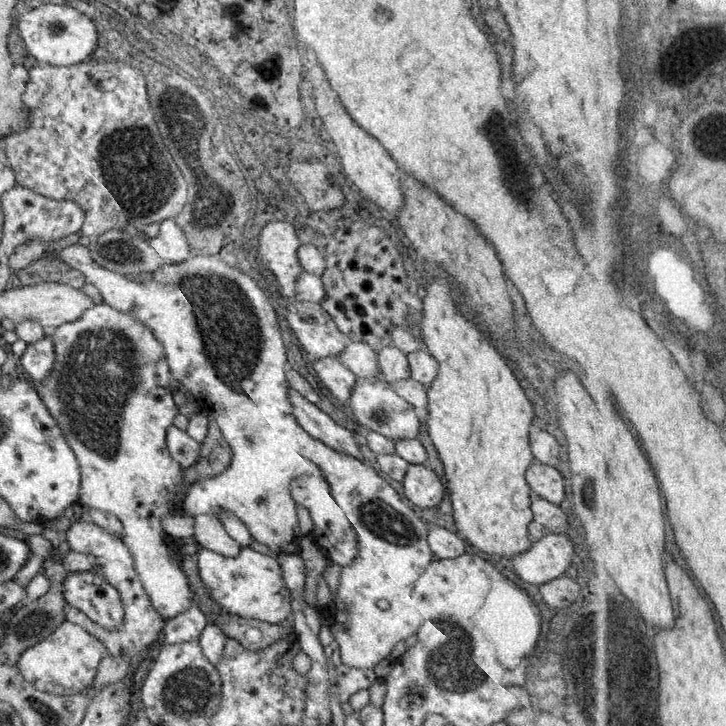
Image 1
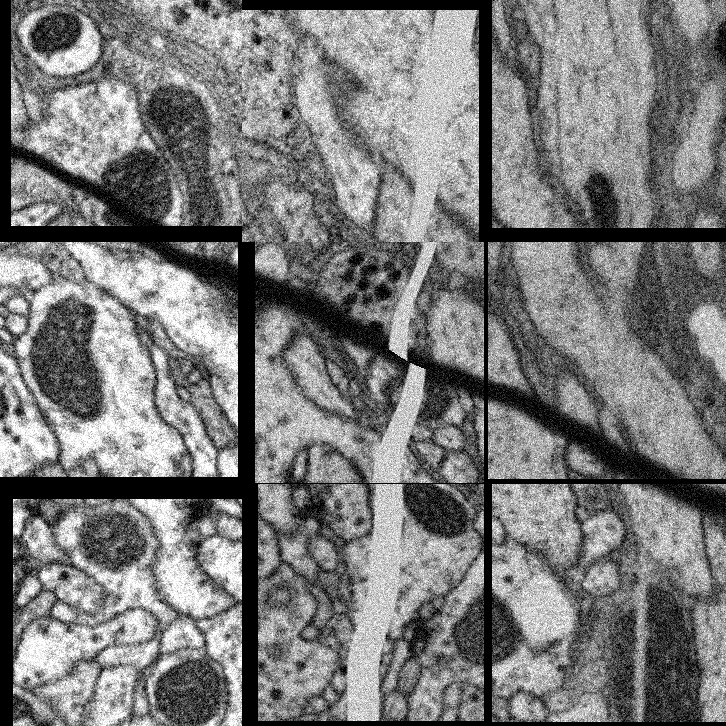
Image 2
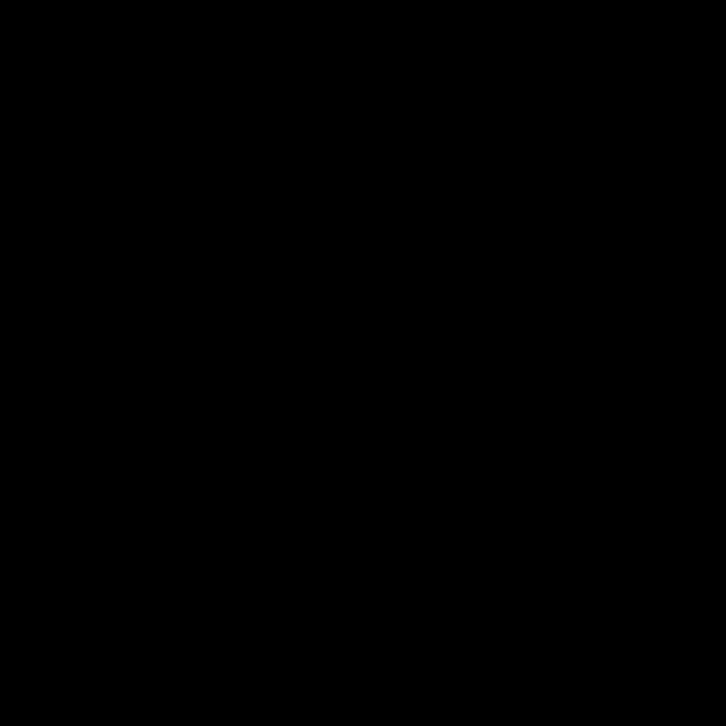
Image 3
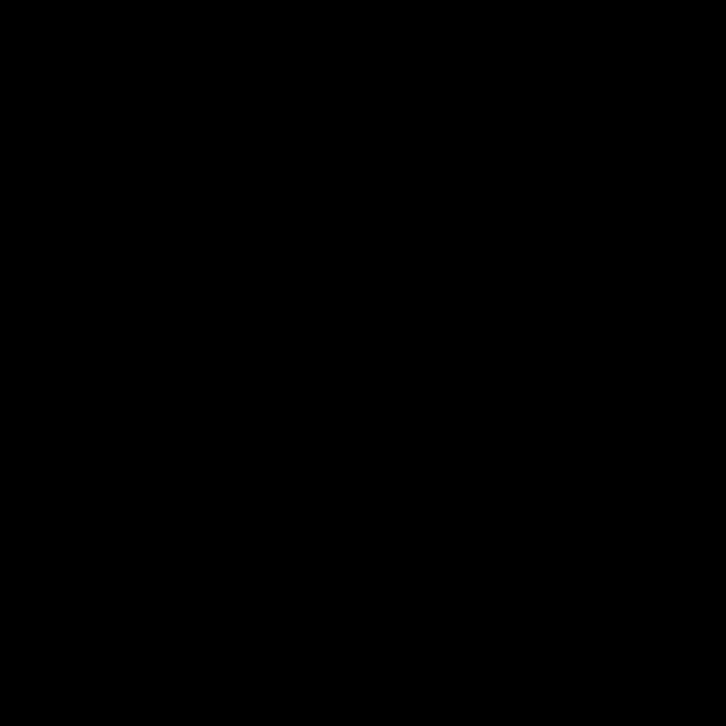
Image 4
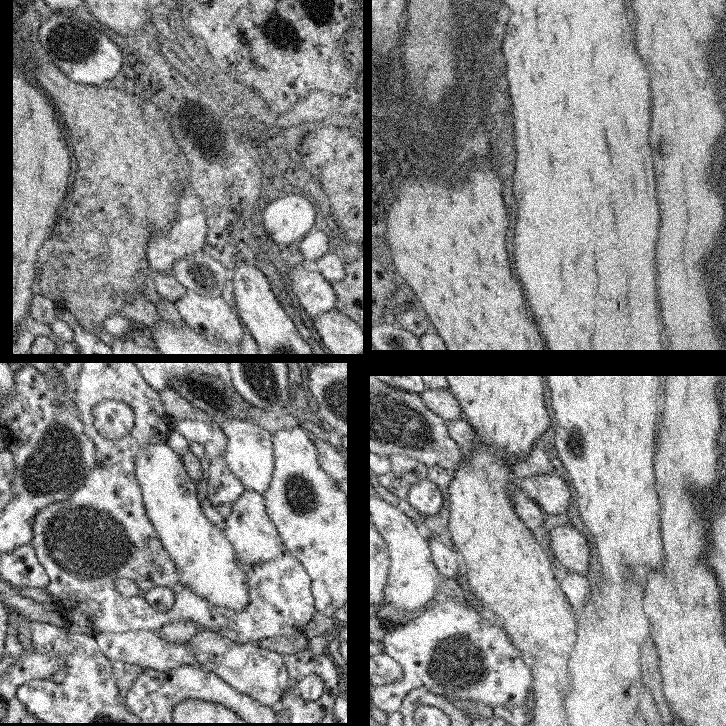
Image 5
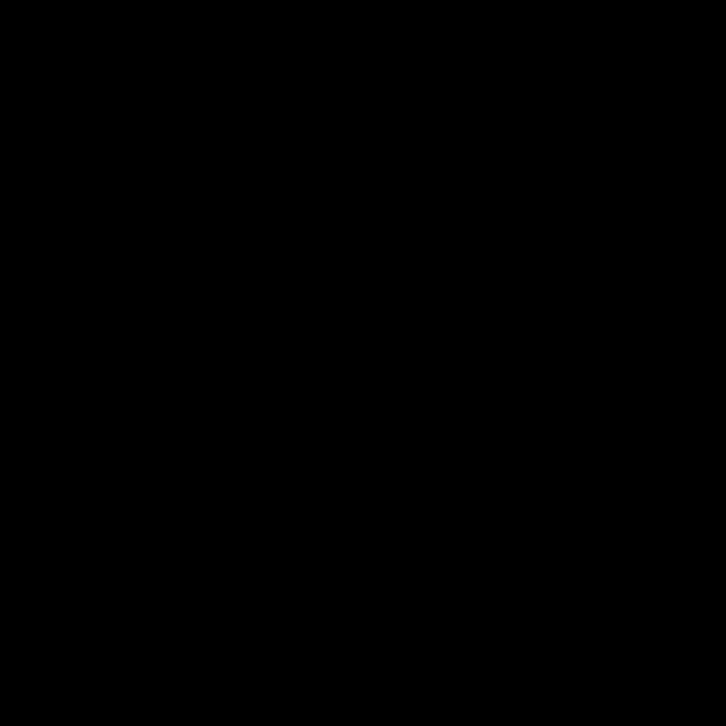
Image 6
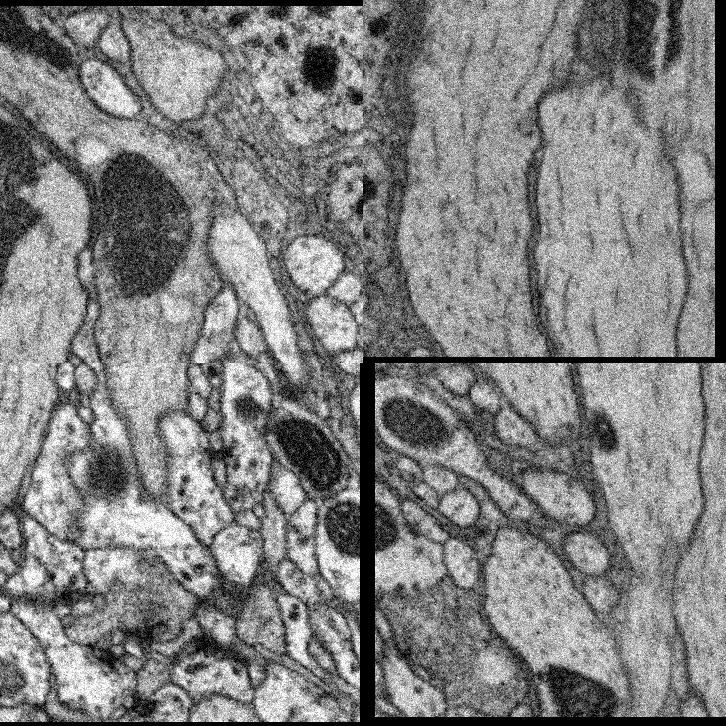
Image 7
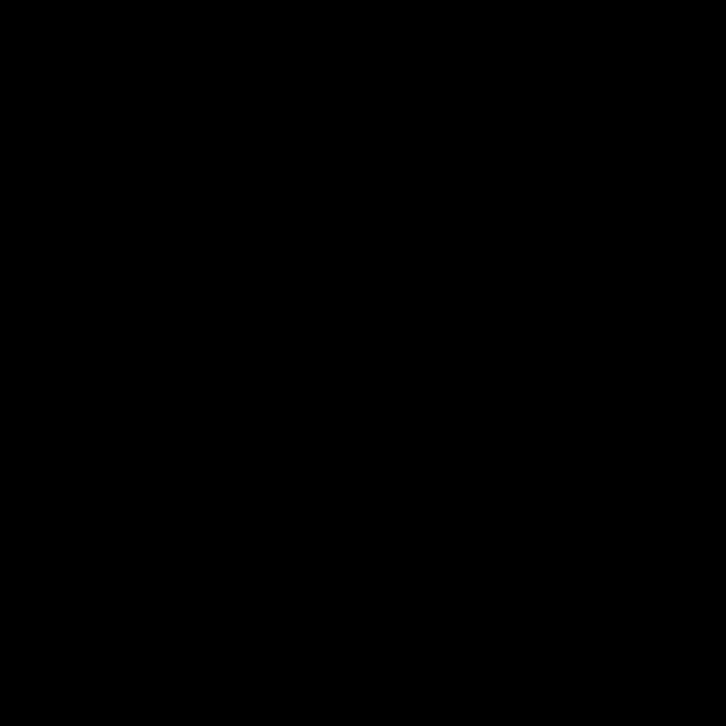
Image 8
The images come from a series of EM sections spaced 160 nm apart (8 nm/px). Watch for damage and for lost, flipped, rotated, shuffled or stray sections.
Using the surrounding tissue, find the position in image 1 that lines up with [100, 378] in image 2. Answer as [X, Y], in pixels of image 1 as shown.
[115, 412]

